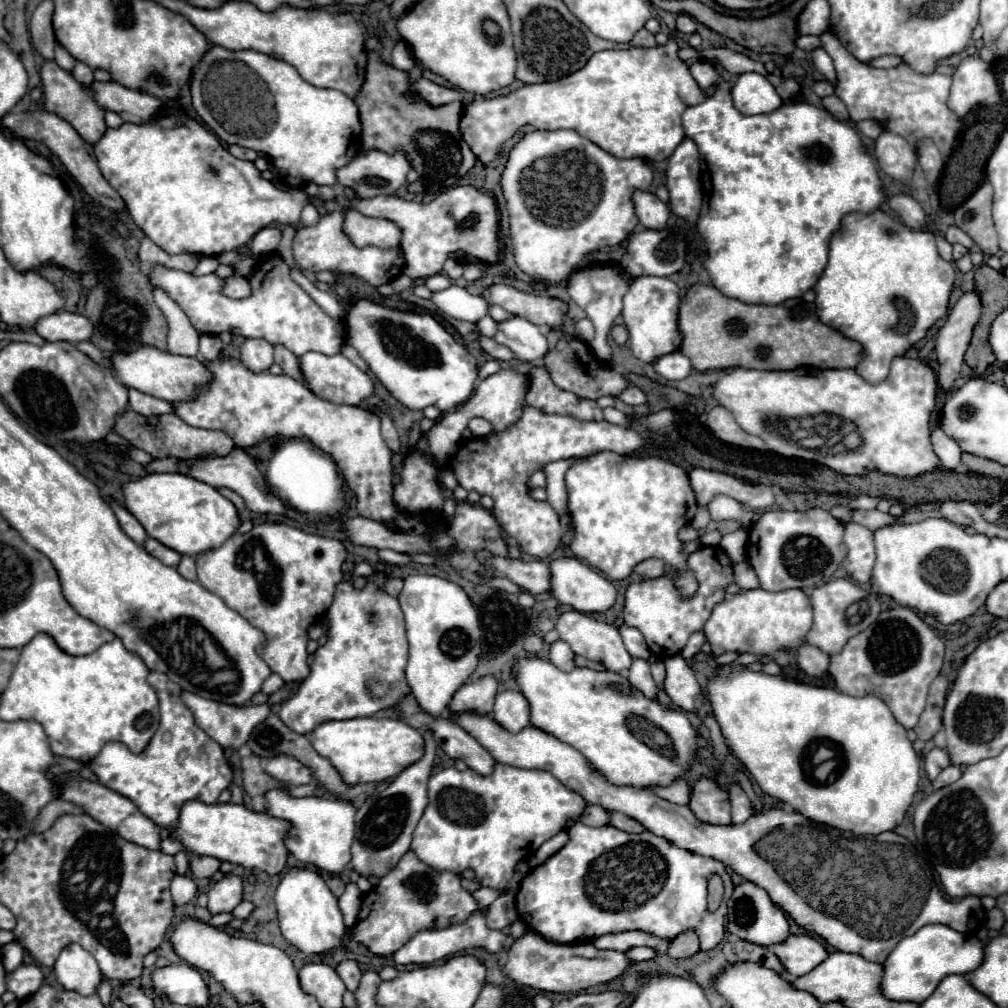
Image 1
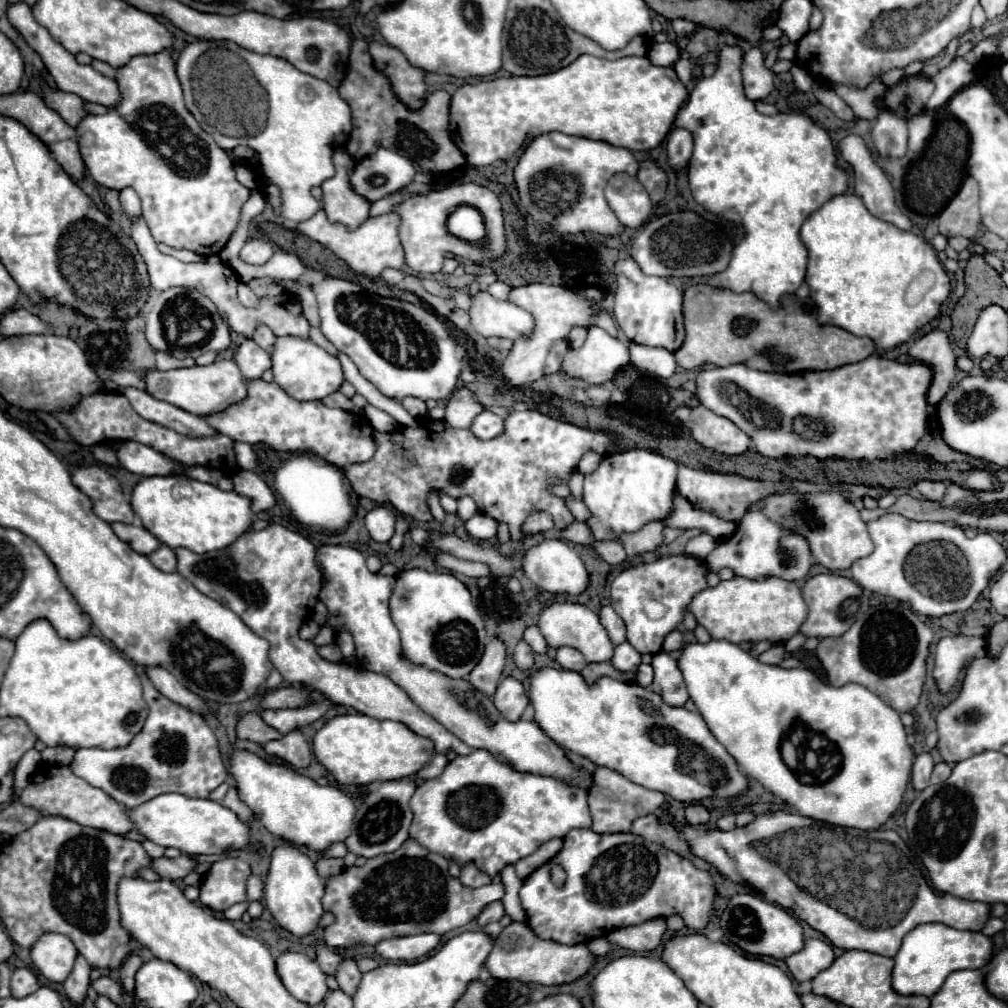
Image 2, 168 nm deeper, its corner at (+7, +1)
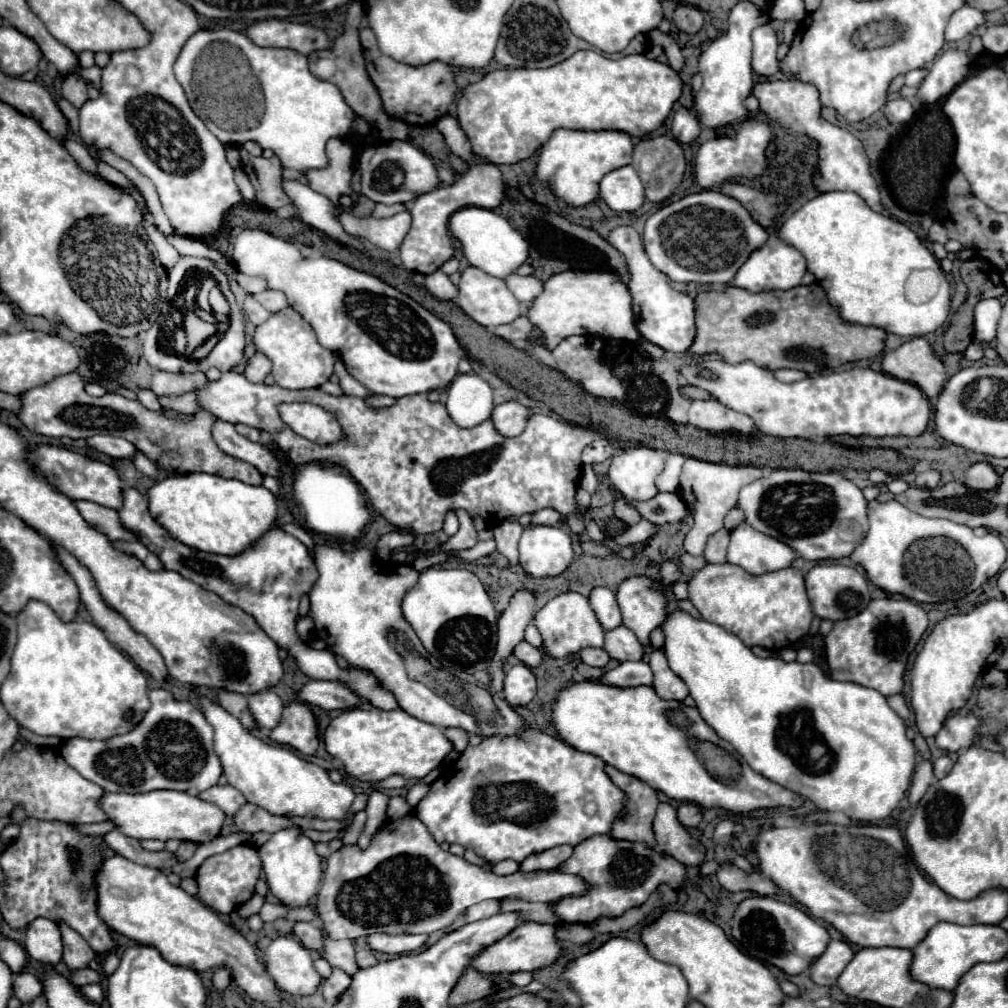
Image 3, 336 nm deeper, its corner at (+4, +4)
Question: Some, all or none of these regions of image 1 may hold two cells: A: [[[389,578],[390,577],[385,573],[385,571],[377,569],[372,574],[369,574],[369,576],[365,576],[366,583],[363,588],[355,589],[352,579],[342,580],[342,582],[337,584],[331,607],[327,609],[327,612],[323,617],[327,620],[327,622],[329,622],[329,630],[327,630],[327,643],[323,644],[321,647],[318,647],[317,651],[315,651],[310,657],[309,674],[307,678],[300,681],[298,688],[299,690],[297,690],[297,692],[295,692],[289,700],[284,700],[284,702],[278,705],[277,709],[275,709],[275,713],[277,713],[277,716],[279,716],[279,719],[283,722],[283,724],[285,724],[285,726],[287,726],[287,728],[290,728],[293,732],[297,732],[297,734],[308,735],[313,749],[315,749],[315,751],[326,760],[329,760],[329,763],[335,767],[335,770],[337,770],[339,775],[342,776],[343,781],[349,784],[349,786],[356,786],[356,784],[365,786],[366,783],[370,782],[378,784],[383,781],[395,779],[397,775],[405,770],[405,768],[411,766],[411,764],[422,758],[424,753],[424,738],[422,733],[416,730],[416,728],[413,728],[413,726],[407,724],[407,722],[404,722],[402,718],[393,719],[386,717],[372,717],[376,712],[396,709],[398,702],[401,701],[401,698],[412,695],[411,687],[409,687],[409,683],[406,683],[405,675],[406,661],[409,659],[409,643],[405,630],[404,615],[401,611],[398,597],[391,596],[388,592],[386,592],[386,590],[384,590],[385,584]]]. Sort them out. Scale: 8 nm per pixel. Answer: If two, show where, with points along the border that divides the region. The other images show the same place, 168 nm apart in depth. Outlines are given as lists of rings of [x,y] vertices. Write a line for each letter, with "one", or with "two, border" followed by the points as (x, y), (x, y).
A: two, border (371, 717), (359, 716), (346, 719), (324, 720), (308, 735)

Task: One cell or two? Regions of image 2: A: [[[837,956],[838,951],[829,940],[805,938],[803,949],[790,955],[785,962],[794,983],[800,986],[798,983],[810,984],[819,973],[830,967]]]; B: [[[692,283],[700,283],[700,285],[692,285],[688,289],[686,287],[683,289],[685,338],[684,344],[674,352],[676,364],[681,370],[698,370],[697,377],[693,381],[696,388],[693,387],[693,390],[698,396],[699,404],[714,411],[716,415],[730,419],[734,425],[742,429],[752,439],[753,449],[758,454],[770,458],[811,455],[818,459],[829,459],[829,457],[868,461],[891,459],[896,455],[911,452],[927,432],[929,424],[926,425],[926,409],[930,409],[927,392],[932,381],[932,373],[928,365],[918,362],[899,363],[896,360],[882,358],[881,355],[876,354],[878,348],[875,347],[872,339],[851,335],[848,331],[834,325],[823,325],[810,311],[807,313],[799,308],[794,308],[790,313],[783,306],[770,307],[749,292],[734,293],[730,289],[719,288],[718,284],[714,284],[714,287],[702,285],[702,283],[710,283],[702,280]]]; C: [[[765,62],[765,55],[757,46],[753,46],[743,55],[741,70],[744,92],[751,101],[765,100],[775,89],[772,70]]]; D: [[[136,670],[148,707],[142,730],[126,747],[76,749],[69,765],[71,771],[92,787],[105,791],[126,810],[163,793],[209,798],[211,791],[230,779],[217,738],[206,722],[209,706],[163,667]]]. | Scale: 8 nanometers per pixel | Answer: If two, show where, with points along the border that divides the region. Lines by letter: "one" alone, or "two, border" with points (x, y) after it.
A: one
B: two, border (875, 353), (836, 368), (793, 373), (758, 370), (743, 362), (708, 365), (697, 369)
C: one
D: two, border (144, 669), (147, 678), (167, 698), (204, 716)

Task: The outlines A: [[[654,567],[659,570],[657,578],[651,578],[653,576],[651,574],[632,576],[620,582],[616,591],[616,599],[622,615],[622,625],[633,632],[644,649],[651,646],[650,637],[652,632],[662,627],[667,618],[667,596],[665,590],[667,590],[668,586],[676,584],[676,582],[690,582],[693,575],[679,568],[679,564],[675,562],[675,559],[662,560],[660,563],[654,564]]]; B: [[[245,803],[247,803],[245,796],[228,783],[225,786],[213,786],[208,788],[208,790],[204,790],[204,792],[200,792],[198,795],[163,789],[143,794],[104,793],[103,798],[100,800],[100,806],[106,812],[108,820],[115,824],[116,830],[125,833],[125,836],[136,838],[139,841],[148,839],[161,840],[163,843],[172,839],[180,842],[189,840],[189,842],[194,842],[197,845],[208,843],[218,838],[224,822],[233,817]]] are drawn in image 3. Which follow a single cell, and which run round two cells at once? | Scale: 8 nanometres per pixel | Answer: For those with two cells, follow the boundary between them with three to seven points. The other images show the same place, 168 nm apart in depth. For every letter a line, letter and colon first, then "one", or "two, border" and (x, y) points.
A: one
B: two, border (197, 795), (214, 803), (227, 818)

